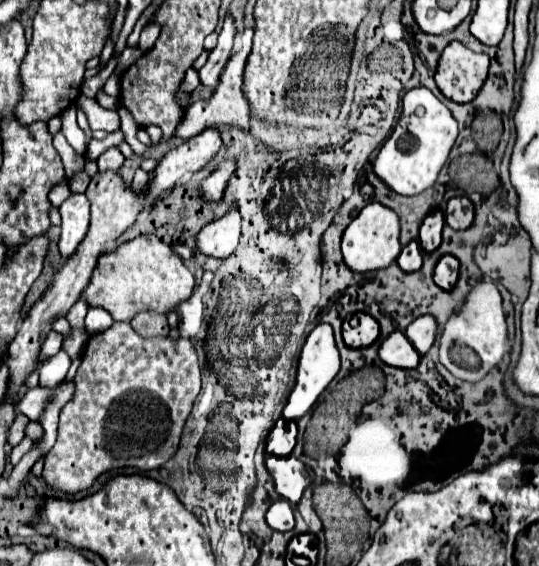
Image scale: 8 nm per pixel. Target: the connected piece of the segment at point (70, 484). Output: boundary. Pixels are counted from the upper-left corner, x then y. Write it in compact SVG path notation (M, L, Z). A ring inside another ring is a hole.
M114 323L108 331L88 339L82 365L74 377L76 393L60 411L60 427L56 445L44 457L42 479L48 487L76 495L94 485L94 481L112 469L136 467L142 471L162 467L176 451L182 427L192 411L192 403L200 393L200 363L190 339L142 339L130 323Z

